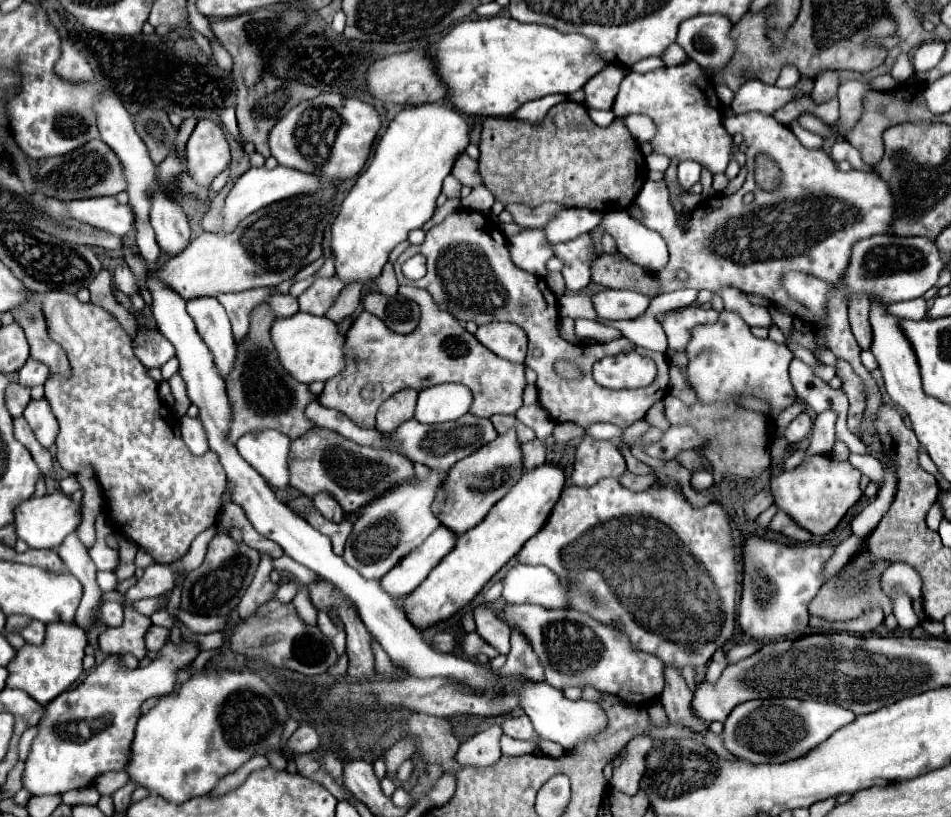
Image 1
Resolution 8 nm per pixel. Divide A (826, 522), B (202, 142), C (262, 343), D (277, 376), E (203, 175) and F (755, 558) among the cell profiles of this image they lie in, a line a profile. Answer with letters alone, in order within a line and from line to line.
A
B E
C D
F

